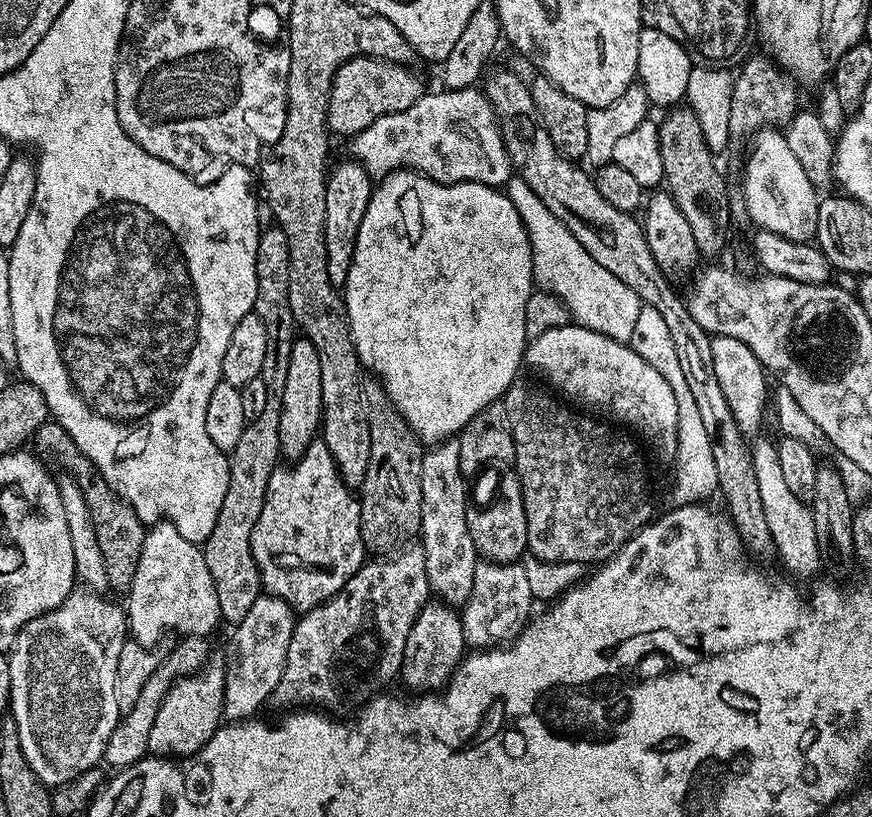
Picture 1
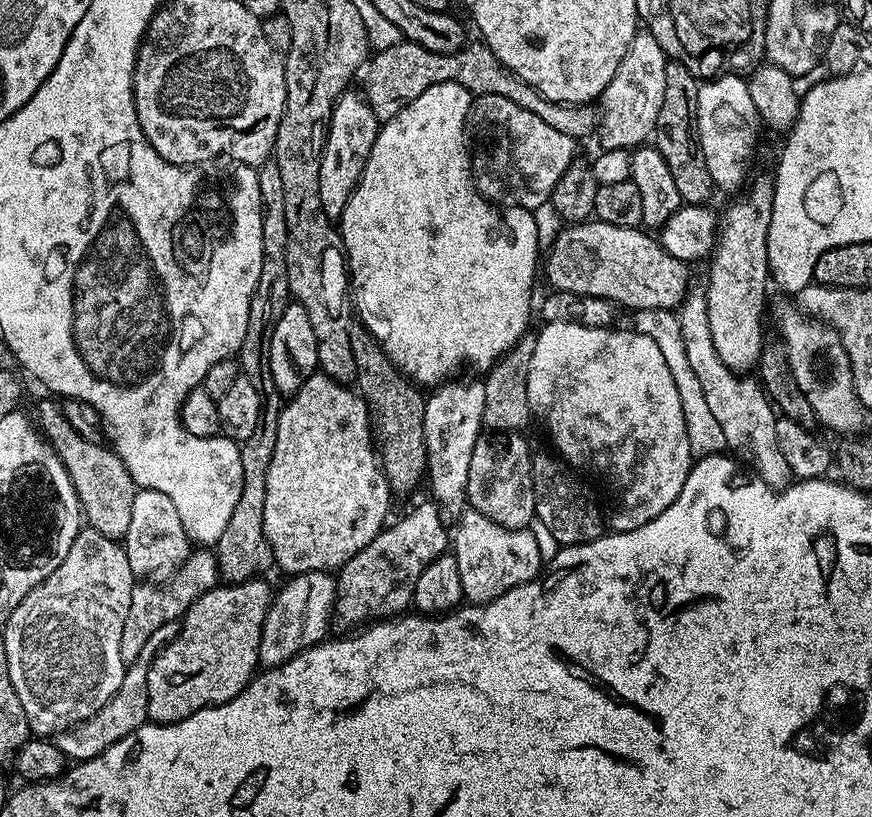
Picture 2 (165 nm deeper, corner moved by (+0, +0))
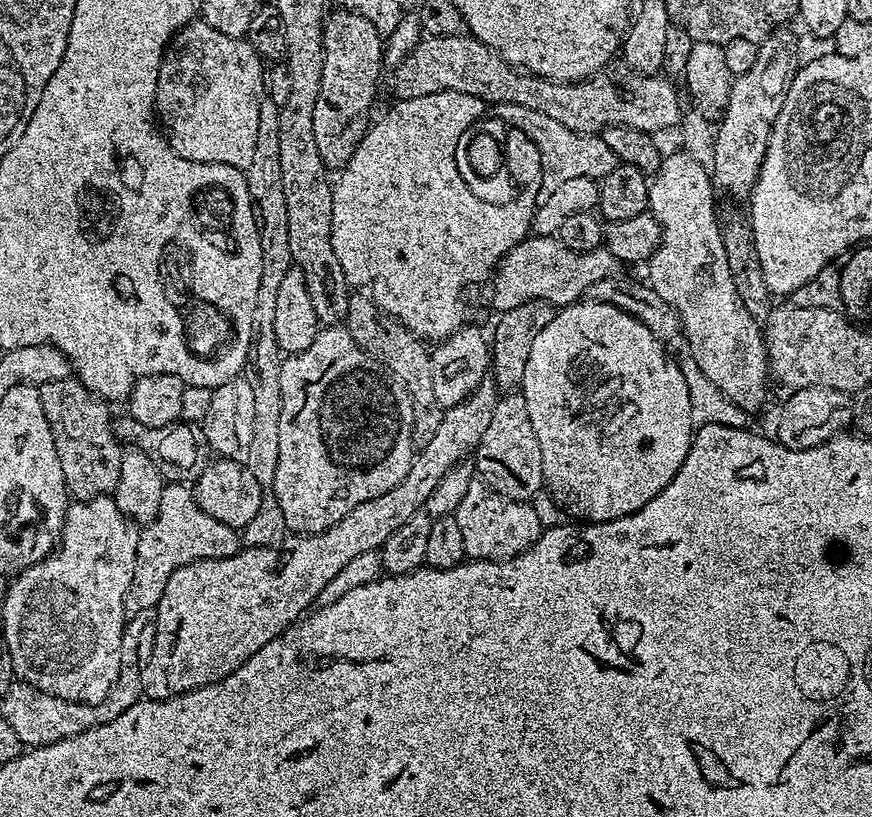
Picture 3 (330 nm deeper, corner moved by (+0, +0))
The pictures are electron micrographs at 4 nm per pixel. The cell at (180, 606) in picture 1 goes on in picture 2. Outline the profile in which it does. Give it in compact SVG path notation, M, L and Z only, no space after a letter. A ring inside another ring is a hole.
M142 488L134 498L130 517L130 530L126 530L122 541L126 558L130 562L133 577L144 582L163 582L169 580L188 557L190 541L187 530L174 510L174 502L158 490Z

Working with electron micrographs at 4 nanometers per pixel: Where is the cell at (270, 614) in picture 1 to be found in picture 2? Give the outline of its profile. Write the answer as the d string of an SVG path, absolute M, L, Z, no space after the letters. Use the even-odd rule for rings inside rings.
M298 572L285 580L262 622L260 664L264 668L277 668L302 650L313 648L329 635L328 623L334 620L336 576L332 572Z

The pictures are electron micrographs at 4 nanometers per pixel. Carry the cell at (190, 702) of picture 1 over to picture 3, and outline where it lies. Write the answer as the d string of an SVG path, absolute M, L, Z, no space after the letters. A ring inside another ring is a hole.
M485 378L461 404L444 409L442 423L434 433L434 438L430 438L430 442L426 442L426 446L413 455L410 470L402 482L386 494L370 498L370 502L362 502L362 506L354 506L354 510L350 510L342 522L330 526L325 532L292 534L283 544L277 544L274 548L241 547L232 556L190 562L174 570L154 609L154 631L150 636L152 649L149 652L147 649L140 670L144 696L150 700L172 700L202 686L210 686L234 674L234 670L258 654L266 642L278 638L297 623L316 604L318 594L322 594L326 582L330 582L330 578L334 578L334 574L338 574L346 562L358 558L358 554L377 551L395 530L404 526L414 514L423 511L426 500L434 494L435 487L446 476L446 470L475 453L478 442L482 442L482 434L486 434L490 426L494 406L500 398L496 381Z

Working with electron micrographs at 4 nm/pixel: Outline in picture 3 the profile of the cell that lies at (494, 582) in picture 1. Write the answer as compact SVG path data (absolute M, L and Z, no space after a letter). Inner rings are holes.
M479 478L472 479L454 515L466 542L464 554L468 560L508 560L538 542L542 531L531 502L502 498Z

